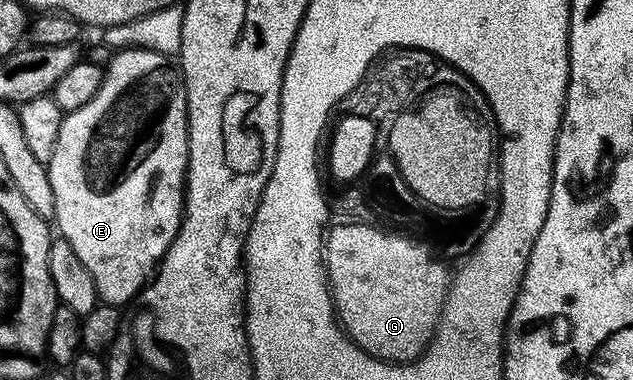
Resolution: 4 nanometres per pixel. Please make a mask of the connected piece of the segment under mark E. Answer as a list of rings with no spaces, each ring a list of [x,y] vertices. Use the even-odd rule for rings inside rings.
[[[121,49],[112,57],[115,58],[111,62],[106,62],[103,82],[97,93],[93,95],[93,99],[89,99],[85,107],[77,107],[77,111],[64,116],[61,131],[57,135],[57,145],[53,147],[53,155],[45,164],[49,183],[53,187],[55,204],[53,221],[57,226],[58,236],[67,241],[69,247],[73,247],[77,259],[85,263],[89,275],[95,280],[100,298],[106,304],[123,307],[126,306],[126,301],[134,302],[156,276],[183,222],[183,195],[187,184],[187,91],[176,66],[174,64],[171,66],[167,62],[170,60],[164,54],[152,49]]]

